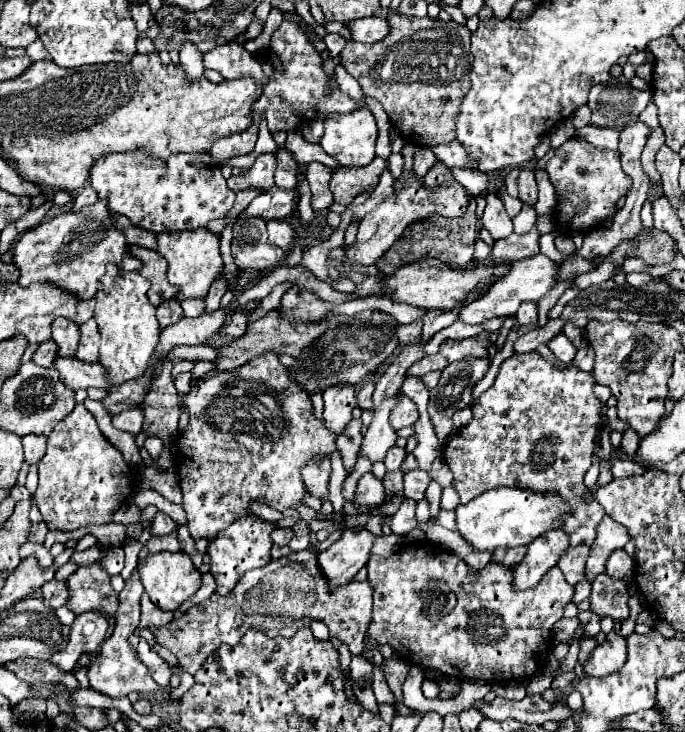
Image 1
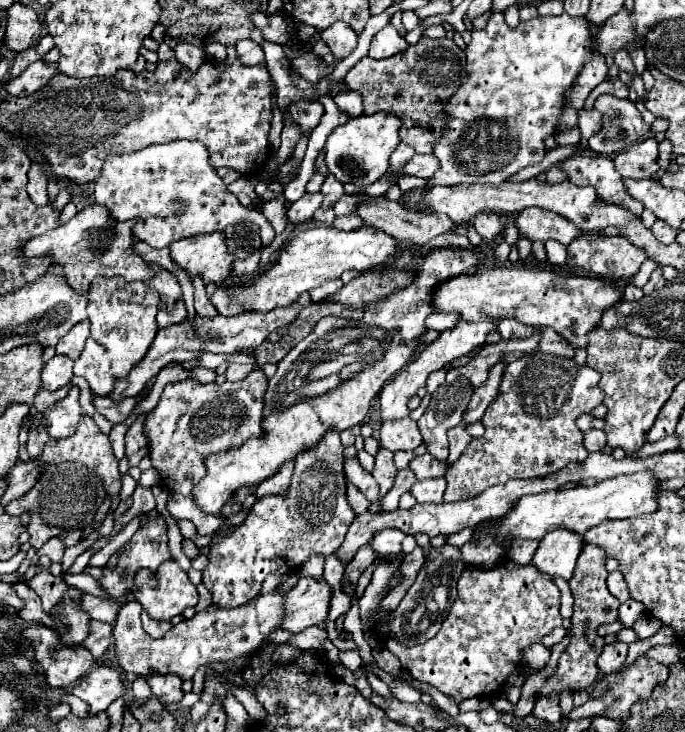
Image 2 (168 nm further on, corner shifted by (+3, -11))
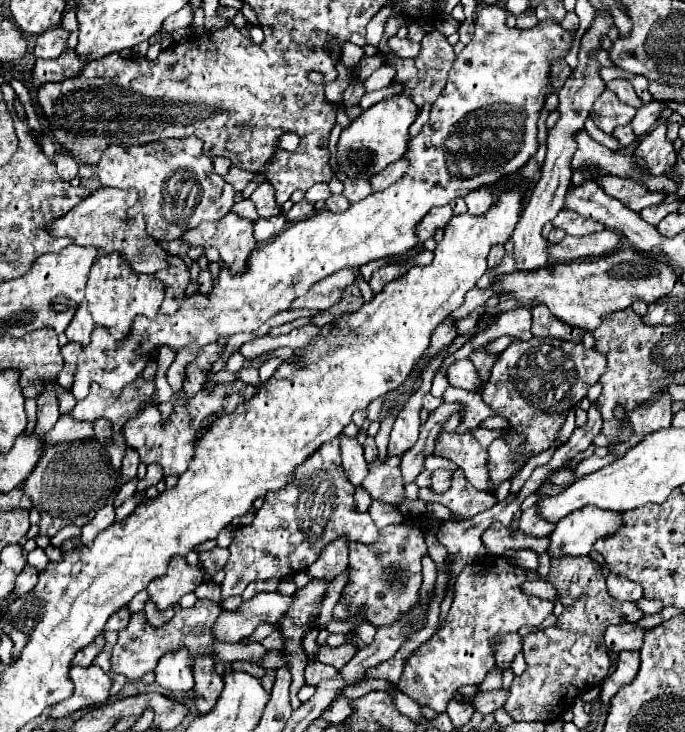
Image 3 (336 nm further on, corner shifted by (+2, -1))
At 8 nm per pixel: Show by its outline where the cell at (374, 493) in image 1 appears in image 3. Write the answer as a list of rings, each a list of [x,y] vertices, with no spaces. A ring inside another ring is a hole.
[[[341,435],[341,457],[343,457],[343,469],[347,473],[347,479],[353,485],[361,485],[361,481],[367,477],[367,461],[363,457],[363,447],[357,443],[357,439],[349,439]]]

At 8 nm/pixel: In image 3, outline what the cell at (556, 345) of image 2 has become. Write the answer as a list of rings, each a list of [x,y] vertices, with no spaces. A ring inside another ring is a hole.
[[[537,305],[531,309],[533,313],[533,335],[537,337],[553,337],[553,339],[561,339],[561,341],[575,341],[581,343],[583,339],[583,329],[577,327],[569,327],[563,321],[559,321],[545,305]]]

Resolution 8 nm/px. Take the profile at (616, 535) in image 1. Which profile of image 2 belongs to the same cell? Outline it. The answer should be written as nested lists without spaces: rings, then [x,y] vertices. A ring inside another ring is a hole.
[[[590,543],[584,545],[584,551],[576,563],[576,571],[574,571],[572,579],[568,581],[572,597],[574,597],[574,615],[570,617],[572,625],[568,629],[570,645],[564,649],[562,657],[558,659],[556,671],[546,679],[542,689],[536,693],[536,699],[546,697],[550,693],[590,689],[600,677],[596,659],[604,647],[604,637],[598,635],[598,627],[604,623],[614,623],[618,619],[618,605],[620,605],[606,589],[608,571],[604,569],[604,559],[606,559],[606,553],[600,547],[592,547]]]

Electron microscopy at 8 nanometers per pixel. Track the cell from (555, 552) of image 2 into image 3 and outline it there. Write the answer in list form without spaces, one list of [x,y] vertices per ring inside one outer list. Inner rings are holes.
[[[585,507],[577,513],[569,513],[569,517],[555,523],[555,529],[549,535],[551,545],[547,555],[551,559],[589,555],[593,541],[617,531],[617,525],[621,525],[621,513],[605,513],[597,507]]]

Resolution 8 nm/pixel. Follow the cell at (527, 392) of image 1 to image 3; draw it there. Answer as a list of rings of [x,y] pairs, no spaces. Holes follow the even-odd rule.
[[[533,337],[531,341],[515,339],[499,355],[481,397],[495,411],[495,415],[501,415],[509,421],[509,427],[501,433],[521,433],[525,441],[519,445],[519,451],[513,451],[505,437],[499,437],[489,445],[489,493],[495,493],[503,481],[519,473],[531,457],[555,447],[555,439],[559,437],[567,411],[577,407],[587,395],[589,387],[599,381],[607,369],[605,363],[607,361],[601,353],[595,349],[585,349],[581,343],[539,337]]]

